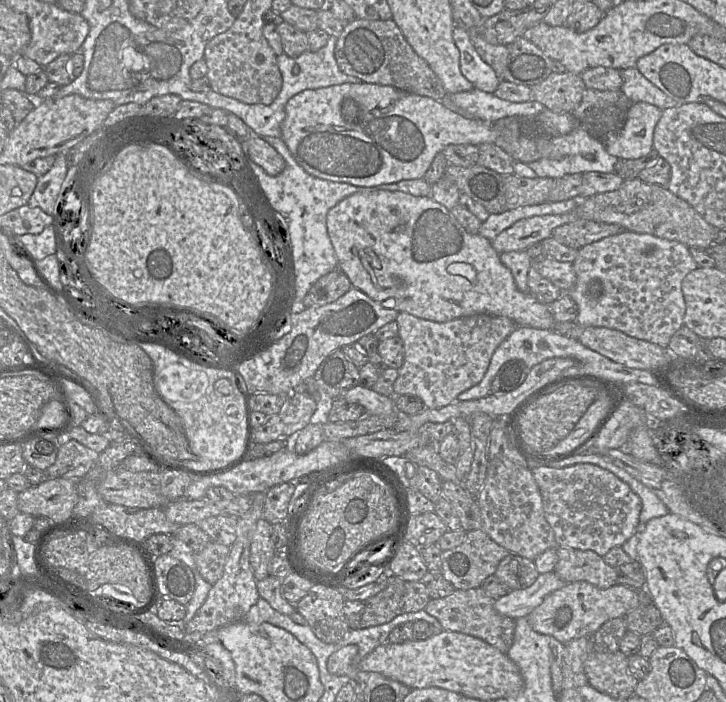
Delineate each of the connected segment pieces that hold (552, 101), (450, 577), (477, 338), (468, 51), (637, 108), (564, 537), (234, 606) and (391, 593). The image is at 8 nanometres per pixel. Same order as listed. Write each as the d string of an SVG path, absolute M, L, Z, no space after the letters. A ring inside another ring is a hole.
M566 71L560 74L552 73L530 89L529 101L538 101L544 108L556 113L572 113L581 102L587 88L580 75Z
M483 529L471 530L462 544L442 551L440 571L455 589L477 588L510 553Z
M399 312L398 335L403 341L404 361L394 382L396 395L420 397L426 409L447 406L460 393L478 384L484 377L493 353L518 325L501 315L476 314L438 323L406 312Z
M457 23L453 29L453 39L460 52L459 65L464 77L473 84L474 89L493 93L500 78L475 50L468 29Z
M646 102L632 103L621 129L604 142L606 151L618 159L637 159L653 149L653 135L662 110Z
M579 463L563 468L541 465L532 468L538 485L547 522L551 526L557 546L591 550L600 556L616 546L622 546L640 526L641 498L630 486L612 472L590 463Z
M265 492L251 495L251 507L237 518L236 539L230 546L230 552L224 565L221 578L211 586L208 596L194 617L186 623L186 633L210 632L223 625L243 621L252 605L260 598L257 580L250 565L250 546L257 521L262 518Z
M391 576L387 586L364 602L360 628L378 626L402 613L405 581Z

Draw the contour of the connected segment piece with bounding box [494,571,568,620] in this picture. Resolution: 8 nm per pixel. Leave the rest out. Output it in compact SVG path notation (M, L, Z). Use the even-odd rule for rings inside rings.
M554 571L541 573L529 587L511 590L495 600L494 609L507 617L517 619L525 617L539 606L550 593L566 584Z

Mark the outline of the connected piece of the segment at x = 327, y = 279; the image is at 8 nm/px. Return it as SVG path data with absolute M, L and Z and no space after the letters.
M335 269L318 279L305 296L305 308L332 303L346 294L351 281L340 269Z

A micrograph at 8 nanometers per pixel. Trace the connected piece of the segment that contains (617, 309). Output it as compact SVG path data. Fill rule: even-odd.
M622 231L582 247L572 264L576 281L567 293L577 304L578 325L616 329L628 336L668 348L671 337L683 325L685 301L682 280L698 268L686 245L651 234Z

